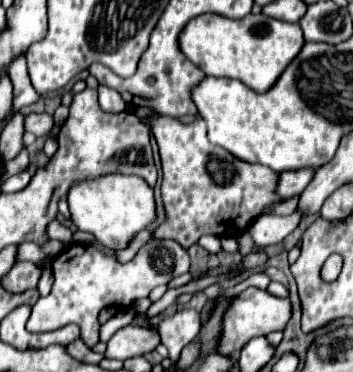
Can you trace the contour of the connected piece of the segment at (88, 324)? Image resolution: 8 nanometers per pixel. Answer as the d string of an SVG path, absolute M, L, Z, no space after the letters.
M150 240L126 264L120 264L118 260L106 256L96 246L90 246L90 244L74 244L74 246L66 248L64 252L60 252L54 258L54 262L52 262L52 272L54 272L52 290L50 290L48 296L40 298L32 306L32 314L28 318L26 328L30 332L48 332L48 330L62 328L66 324L76 324L76 326L80 326L80 338L84 340L84 344L88 344L92 348L98 342L98 328L100 328L100 324L98 324L98 312L102 308L106 308L106 306L122 306L122 308L128 308L136 300L146 298L152 288L156 288L160 284L166 284L172 278L188 272L188 268L190 268L190 256L188 256L188 252L180 244L176 244L176 240Z

